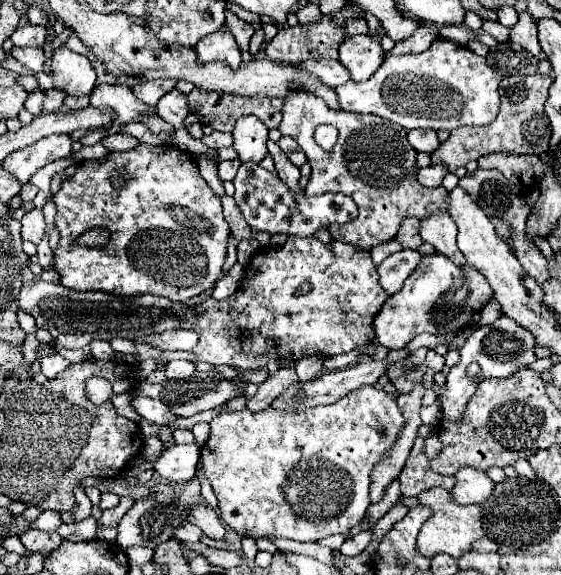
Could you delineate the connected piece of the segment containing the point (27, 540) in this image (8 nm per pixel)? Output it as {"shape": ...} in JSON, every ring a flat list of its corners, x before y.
{"shape":[[30,529,20,535,20,541,28,553,50,553,62,543,62,537,58,533,44,533]]}

